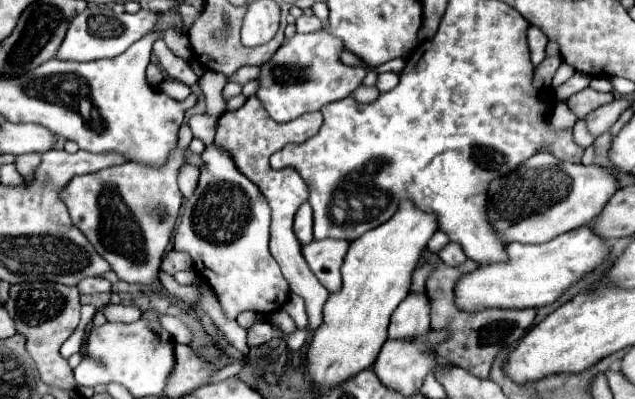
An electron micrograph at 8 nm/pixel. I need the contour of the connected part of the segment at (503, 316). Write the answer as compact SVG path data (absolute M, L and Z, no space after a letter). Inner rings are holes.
M431 255L429 263L435 265L435 271L427 279L427 295L431 299L431 327L451 331L451 337L437 347L437 353L439 357L447 357L447 361L453 365L467 369L475 377L487 379L497 353L523 337L523 333L531 327L537 309L483 309L479 313L467 313L455 305L455 285L459 277L473 273L479 265L469 259L459 267L449 267L437 255Z

